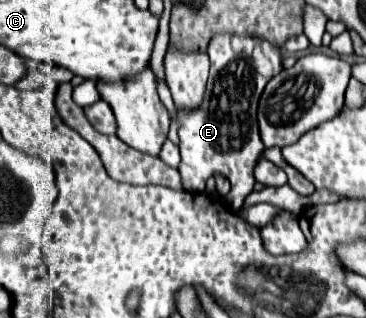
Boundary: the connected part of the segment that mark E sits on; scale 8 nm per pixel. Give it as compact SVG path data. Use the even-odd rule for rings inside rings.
M226 32L216 34L210 40L208 50L212 66L202 104L196 108L176 108L182 154L182 164L178 170L182 172L182 180L186 180L188 192L202 192L204 182L214 174L226 176L232 184L232 190L226 196L226 204L230 204L234 210L240 210L244 198L254 190L256 180L264 186L288 184L286 172L270 160L262 158L266 146L260 140L256 120L258 100L266 82L284 70L282 50L258 36L236 36Z

